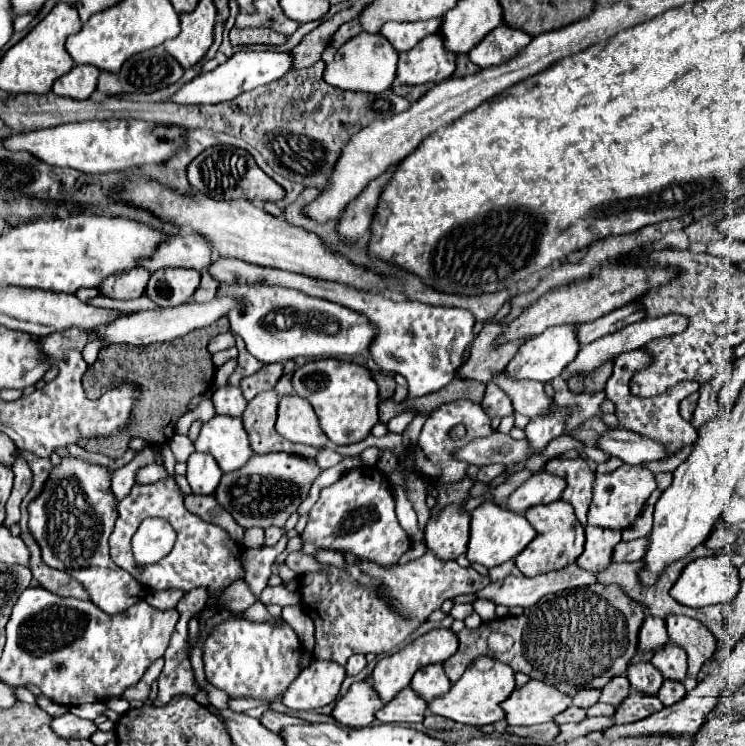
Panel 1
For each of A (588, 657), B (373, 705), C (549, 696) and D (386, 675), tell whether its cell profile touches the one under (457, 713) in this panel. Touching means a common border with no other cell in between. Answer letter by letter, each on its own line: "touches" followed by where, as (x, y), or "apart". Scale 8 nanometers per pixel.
A: touches (505, 663)
B: apart
C: touches (504, 700)
D: apart

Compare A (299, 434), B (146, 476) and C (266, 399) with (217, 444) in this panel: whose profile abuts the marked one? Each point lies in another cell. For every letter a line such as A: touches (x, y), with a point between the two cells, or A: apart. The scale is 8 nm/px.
A: apart
B: apart
C: touches (247, 435)

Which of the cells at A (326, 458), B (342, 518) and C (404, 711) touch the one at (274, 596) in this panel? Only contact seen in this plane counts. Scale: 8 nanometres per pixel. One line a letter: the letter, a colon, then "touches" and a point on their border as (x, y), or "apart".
A: apart
B: apart
C: apart

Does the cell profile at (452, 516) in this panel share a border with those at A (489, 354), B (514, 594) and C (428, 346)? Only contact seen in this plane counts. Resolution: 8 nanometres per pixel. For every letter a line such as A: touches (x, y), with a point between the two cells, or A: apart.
A: apart
B: apart
C: apart

